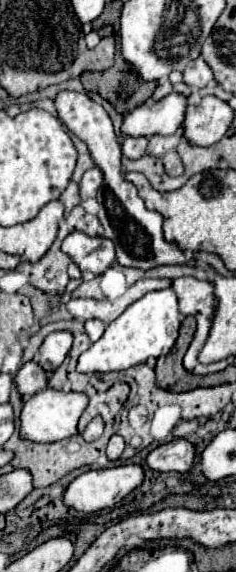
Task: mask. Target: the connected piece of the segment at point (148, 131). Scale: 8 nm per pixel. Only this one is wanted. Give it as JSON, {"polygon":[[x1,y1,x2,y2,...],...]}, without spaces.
{"polygon":[[169,93,161,101,147,99,141,107,129,111,123,121,123,135,171,135,183,125,187,111,187,97,183,93]]}

